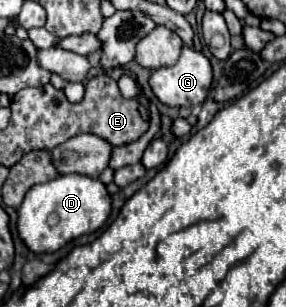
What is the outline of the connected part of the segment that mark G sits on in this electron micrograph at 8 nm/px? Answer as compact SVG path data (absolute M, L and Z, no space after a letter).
M182 48L182 54L174 66L158 68L150 74L150 88L156 94L156 98L166 106L196 106L202 104L208 96L208 90L212 86L212 66L210 60L194 50L194 48Z

